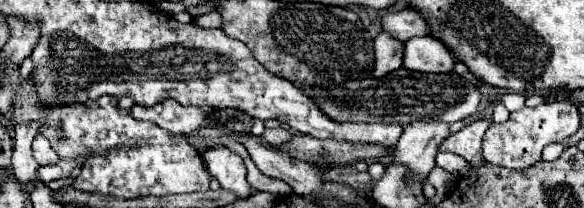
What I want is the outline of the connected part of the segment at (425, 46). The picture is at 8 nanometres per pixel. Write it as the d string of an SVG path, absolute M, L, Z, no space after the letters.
M414 37L406 41L404 49L404 67L410 71L424 71L424 73L450 73L454 71L454 57L452 51L442 45L442 41L426 37Z

